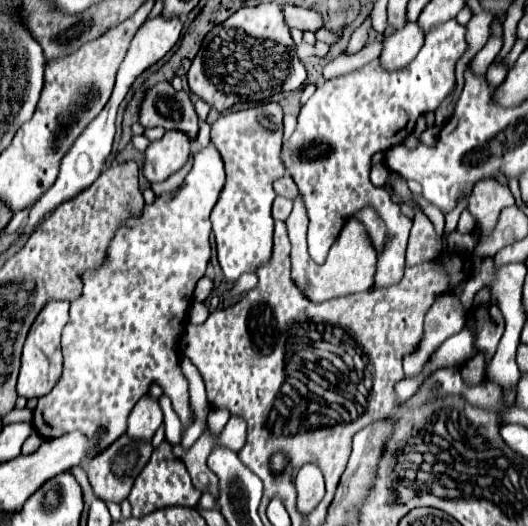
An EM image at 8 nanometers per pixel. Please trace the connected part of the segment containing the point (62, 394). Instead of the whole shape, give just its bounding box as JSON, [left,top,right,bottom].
[33,145,225,455]

